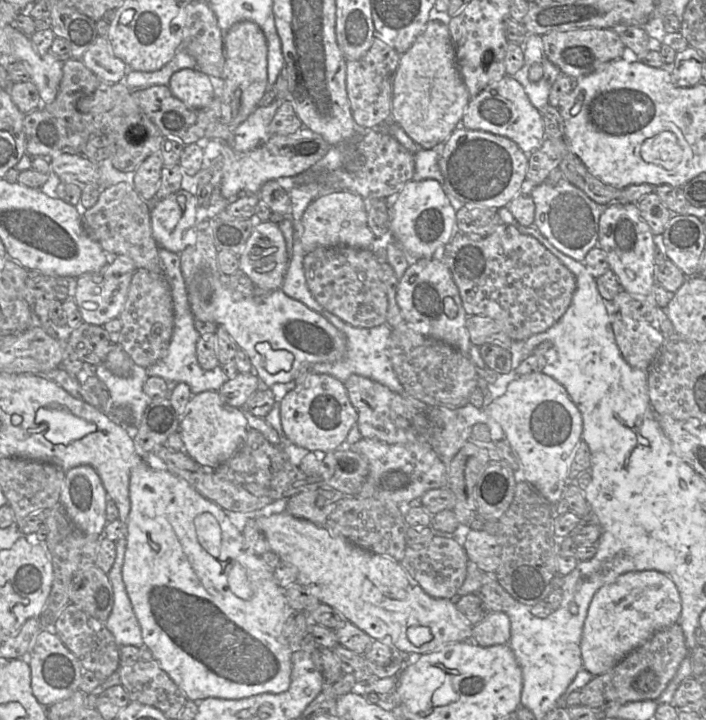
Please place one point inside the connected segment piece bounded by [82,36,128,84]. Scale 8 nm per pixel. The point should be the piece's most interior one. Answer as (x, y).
(99, 58)

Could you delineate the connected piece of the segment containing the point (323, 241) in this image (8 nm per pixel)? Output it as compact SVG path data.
M334 191L314 199L302 217L301 244L305 254L317 247L346 245L372 249L375 240L367 222L367 202L350 191Z

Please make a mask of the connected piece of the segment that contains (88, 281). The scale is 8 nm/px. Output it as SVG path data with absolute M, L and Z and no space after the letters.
M112 256L106 268L99 274L84 274L76 278L74 301L81 313L83 322L104 326L120 316L128 295L132 276L136 271L135 263L125 256Z

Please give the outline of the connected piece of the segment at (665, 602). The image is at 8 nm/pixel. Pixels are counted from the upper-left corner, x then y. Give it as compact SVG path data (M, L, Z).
M657 570L632 571L618 576L593 596L583 626L583 668L593 676L608 672L655 632L678 622L681 597L673 580Z

